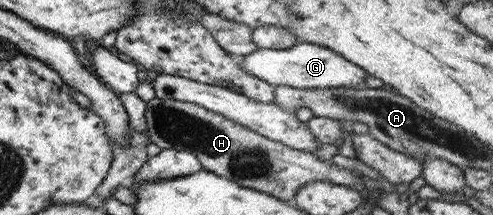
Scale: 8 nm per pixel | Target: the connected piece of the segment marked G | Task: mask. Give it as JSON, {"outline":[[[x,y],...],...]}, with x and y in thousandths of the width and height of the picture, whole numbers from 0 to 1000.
{"outline":[[[606,195],[580,228],[519,223],[507,256],[481,270],[487,316],[552,405],[584,395],[596,409],[728,405],[746,344],[726,302],[677,247],[661,214]]]}

